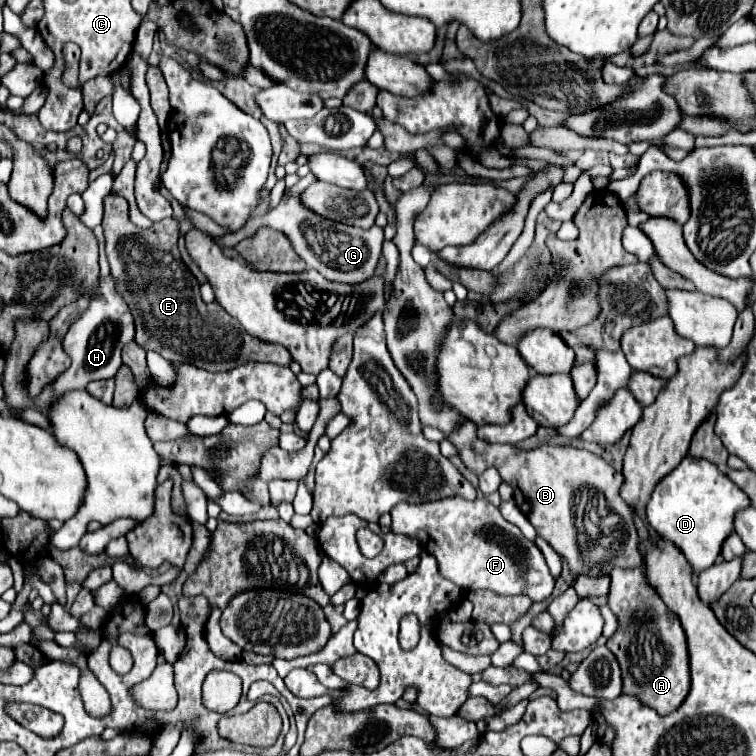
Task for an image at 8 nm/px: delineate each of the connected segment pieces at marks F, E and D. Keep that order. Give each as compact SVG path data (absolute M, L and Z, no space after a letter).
M443 498L423 504L401 502L393 508L391 518L391 530L417 538L421 548L437 558L439 572L461 588L485 588L499 596L525 594L533 602L543 602L553 592L555 580L541 550L517 526L509 524L487 498L473 502L463 498Z
M109 194L103 200L103 230L105 230L105 242L107 242L107 258L111 266L111 276L117 278L117 292L125 298L125 304L129 304L129 310L135 320L135 340L145 350L155 350L169 362L189 362L195 366L201 366L209 372L223 372L233 366L245 364L249 360L253 362L275 362L281 366L289 366L293 362L289 350L281 344L269 344L257 338L251 338L245 328L231 318L217 302L205 304L199 296L199 282L193 278L189 268L183 264L177 240L179 240L179 224L173 218L165 218L161 222L155 222L151 228L139 228L129 220L129 204L123 196Z
M687 456L655 486L647 504L647 520L657 534L669 538L681 548L693 566L693 572L701 572L717 560L725 538L735 530L733 518L737 510L747 506L751 506L749 496L729 480L723 468L713 462Z

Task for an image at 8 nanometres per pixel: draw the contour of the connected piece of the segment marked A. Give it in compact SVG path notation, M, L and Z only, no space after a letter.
M643 568L611 570L609 608L619 616L619 628L607 640L607 648L621 664L623 692L635 694L659 714L673 712L685 700L691 684L687 642L679 618L669 612L657 592L647 586Z

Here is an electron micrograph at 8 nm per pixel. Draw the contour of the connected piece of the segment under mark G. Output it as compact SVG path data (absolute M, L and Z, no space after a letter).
M283 194L279 206L275 206L271 212L267 212L259 222L265 226L285 232L285 236L291 240L295 252L307 262L307 268L315 268L325 278L345 284L357 284L375 274L377 262L381 258L381 244L383 244L383 228L371 226L369 230L341 224L341 222L329 222L327 218L321 218L313 214L307 206L301 206L301 196Z

